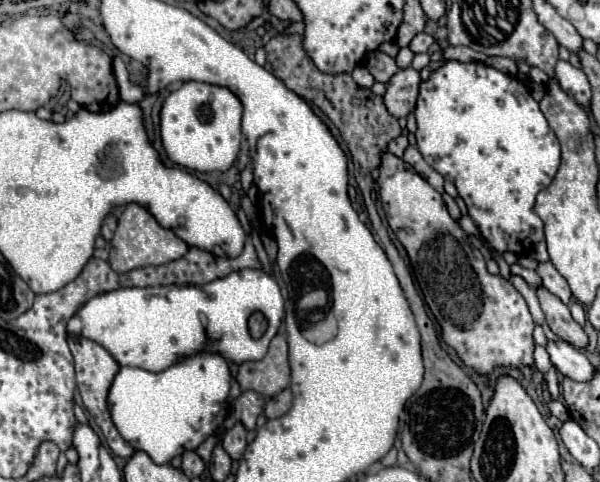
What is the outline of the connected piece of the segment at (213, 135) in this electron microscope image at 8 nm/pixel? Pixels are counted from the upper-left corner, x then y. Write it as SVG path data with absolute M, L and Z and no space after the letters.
M184 82L162 104L162 144L170 160L188 170L228 170L240 150L240 120L242 104L232 90L206 82Z

